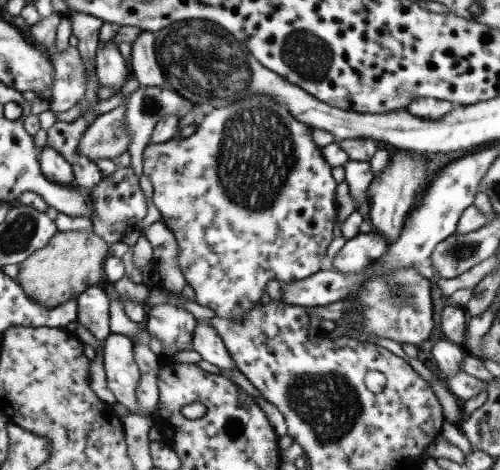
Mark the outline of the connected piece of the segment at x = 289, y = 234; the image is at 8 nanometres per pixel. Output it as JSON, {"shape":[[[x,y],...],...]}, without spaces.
{"shape":[[[249,95],[248,98],[232,102],[225,108],[208,109],[204,119],[197,124],[197,130],[188,137],[173,137],[171,140],[157,144],[147,144],[144,148],[143,173],[145,173],[153,185],[153,204],[162,214],[161,221],[166,224],[171,233],[175,235],[178,249],[177,262],[179,270],[183,273],[186,282],[193,288],[196,294],[196,302],[201,306],[207,306],[215,312],[219,318],[238,320],[260,302],[265,286],[269,280],[278,280],[282,284],[291,284],[297,280],[303,280],[311,274],[319,272],[327,266],[328,257],[326,250],[334,239],[334,228],[337,222],[337,200],[335,189],[337,184],[330,164],[324,159],[321,147],[312,139],[312,130],[303,122],[295,120],[295,117],[279,104],[273,97],[267,95]]]}

